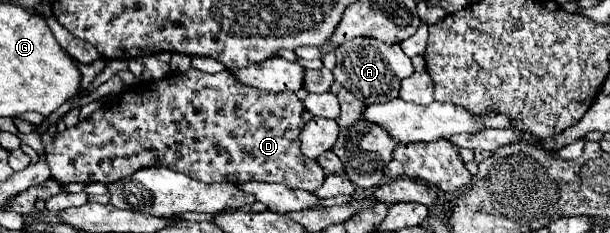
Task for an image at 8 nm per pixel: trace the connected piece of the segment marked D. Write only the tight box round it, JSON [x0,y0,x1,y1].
[45,69,321,191]

